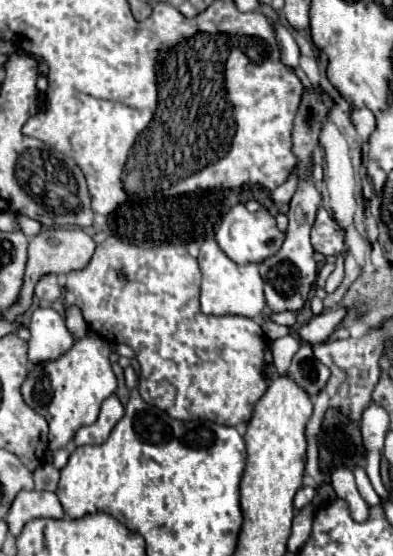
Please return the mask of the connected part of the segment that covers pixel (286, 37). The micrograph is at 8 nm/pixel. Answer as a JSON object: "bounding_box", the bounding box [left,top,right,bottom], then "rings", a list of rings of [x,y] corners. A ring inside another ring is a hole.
{"bounding_box":[275,23,299,69],"rings":[[[279,23],[275,27],[277,31],[277,43],[279,43],[279,49],[281,49],[281,61],[289,67],[289,69],[295,69],[299,65],[299,47],[293,39],[293,35]]]}

